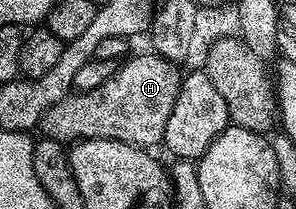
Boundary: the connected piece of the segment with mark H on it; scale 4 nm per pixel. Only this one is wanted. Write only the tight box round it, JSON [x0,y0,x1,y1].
[40,50,182,150]

